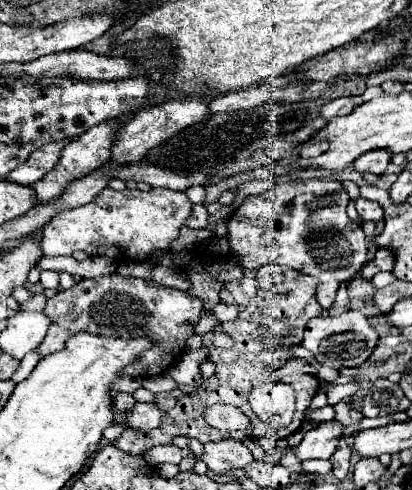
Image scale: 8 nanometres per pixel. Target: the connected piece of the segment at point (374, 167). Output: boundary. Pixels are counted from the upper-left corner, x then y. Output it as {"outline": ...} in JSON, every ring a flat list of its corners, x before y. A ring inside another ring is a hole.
{"outline":[[373,150,373,152,367,152,363,156,359,156,351,168,357,170,357,172,371,172,371,174,383,174,387,170,387,164,391,160,391,154,389,152,383,152,383,150]]}

